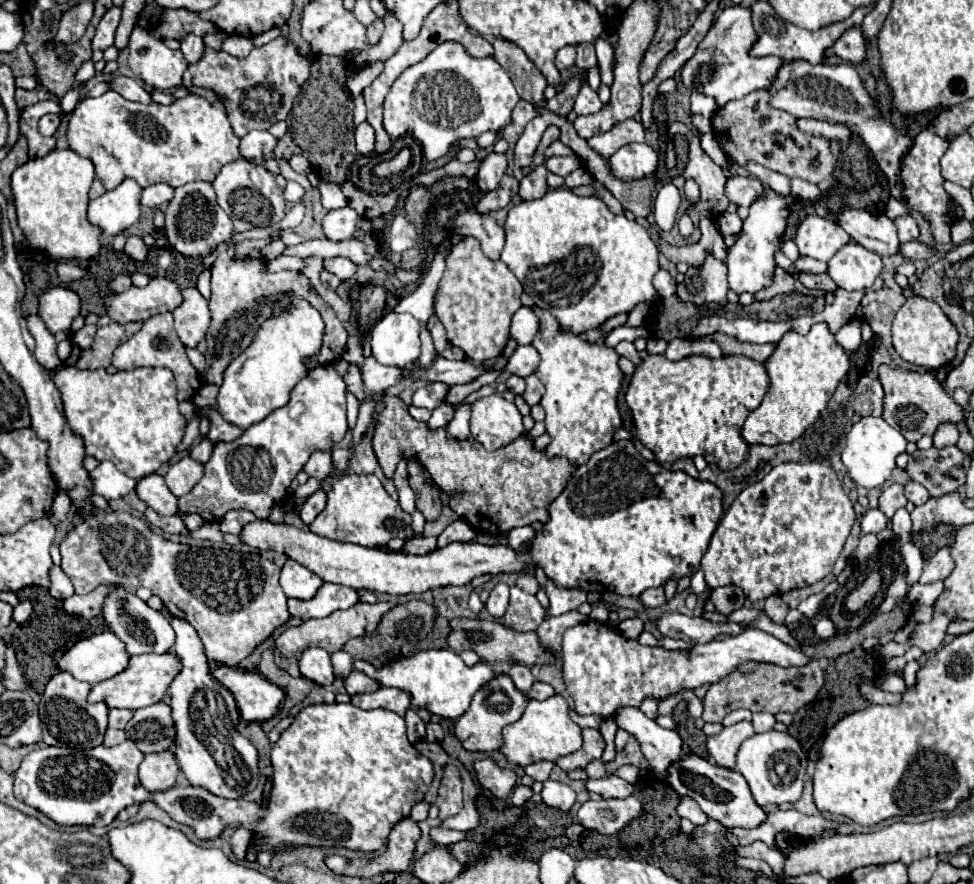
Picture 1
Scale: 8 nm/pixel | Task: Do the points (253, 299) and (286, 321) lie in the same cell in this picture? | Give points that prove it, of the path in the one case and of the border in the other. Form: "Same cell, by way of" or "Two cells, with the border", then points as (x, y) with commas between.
Two cells, with the border (224, 375), (227, 366), (243, 352), (246, 352), (246, 349), (253, 343), (258, 329), (261, 328), (262, 321), (273, 317), (276, 312)

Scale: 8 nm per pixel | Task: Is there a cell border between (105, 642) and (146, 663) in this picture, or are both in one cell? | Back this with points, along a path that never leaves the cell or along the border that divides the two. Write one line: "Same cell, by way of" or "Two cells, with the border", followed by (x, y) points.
Two cells, with the border (92, 685), (108, 680), (123, 672), (129, 666), (131, 656)

